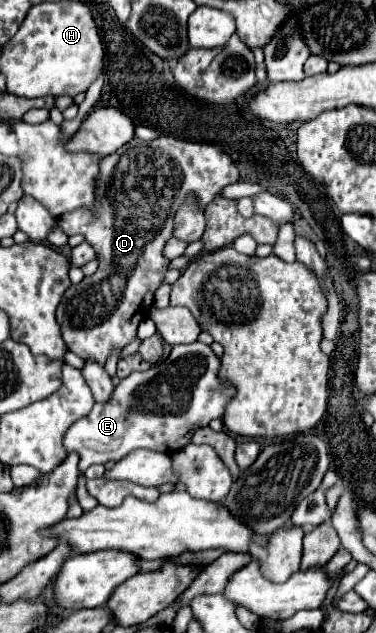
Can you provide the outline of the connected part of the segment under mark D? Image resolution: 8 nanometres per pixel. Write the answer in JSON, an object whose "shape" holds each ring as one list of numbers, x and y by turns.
{"shape":[[161,135,155,141,143,141,135,137,133,141,119,147,115,153,103,157,99,165,101,179,97,187,103,187,103,197,95,199,93,209,79,209,57,219,59,227,67,235,85,235,85,241,93,245,99,261,97,273,85,277,81,283,71,285,65,291,65,297,59,303,59,325,63,331,63,339,75,355,83,357,85,361,97,361,101,367,105,367,113,349,121,351,125,345,137,339,137,325,151,311,155,289,163,283,165,267,169,263,163,257,163,247,173,235,173,217,175,211,183,205,187,193,197,193,199,205,205,207,225,185,239,181,239,169,233,159,217,145,193,143,169,135]]}

